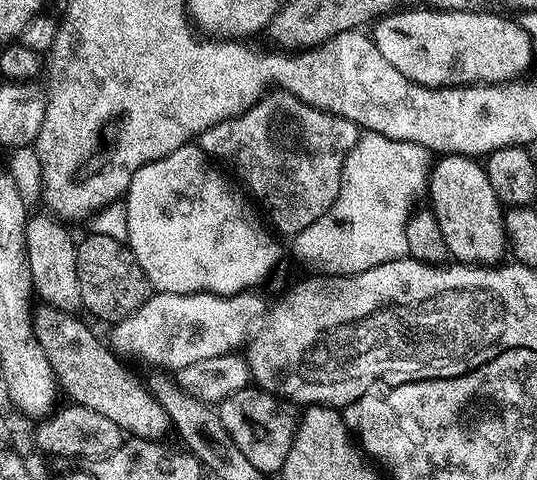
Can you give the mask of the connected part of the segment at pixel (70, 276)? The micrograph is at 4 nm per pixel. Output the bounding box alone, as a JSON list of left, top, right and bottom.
[24,215,82,313]

